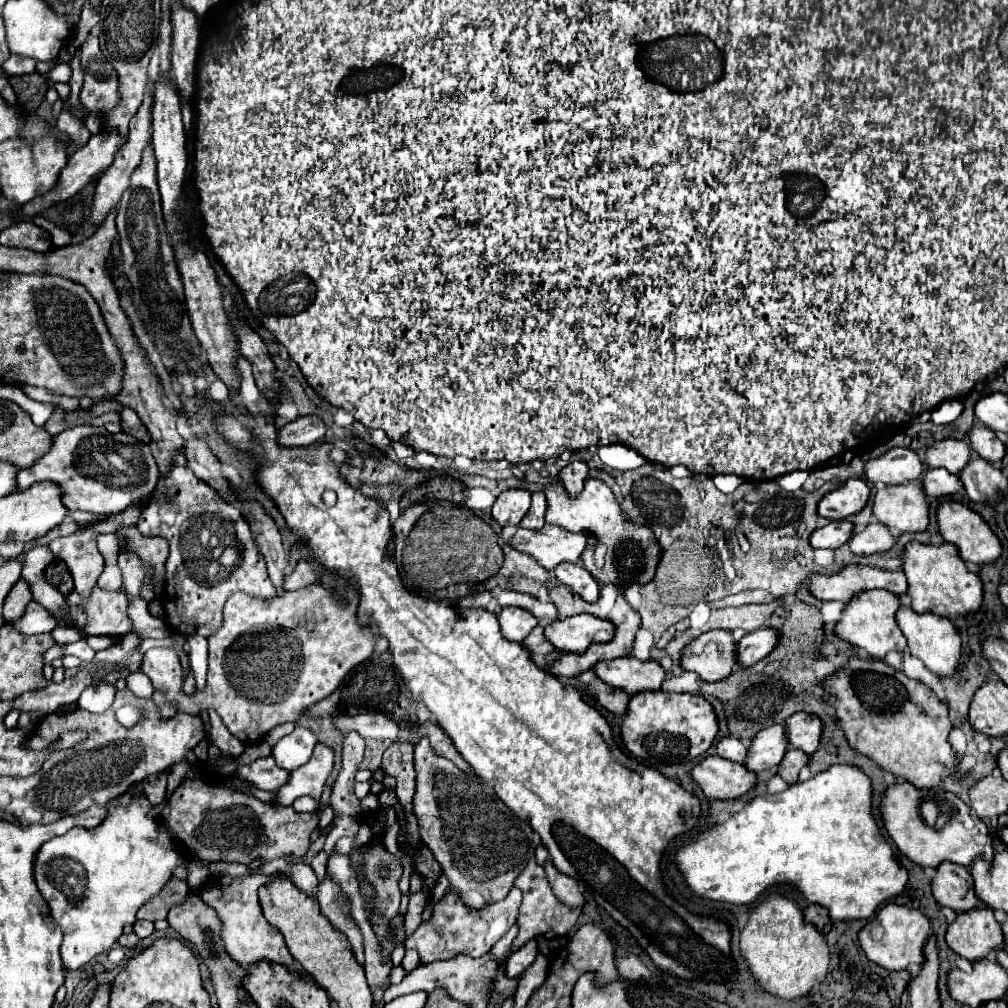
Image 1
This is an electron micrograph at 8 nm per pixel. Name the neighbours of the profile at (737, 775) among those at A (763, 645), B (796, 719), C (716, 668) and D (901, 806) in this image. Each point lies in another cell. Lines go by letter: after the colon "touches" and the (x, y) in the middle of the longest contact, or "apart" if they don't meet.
A: apart
B: apart
C: apart
D: apart

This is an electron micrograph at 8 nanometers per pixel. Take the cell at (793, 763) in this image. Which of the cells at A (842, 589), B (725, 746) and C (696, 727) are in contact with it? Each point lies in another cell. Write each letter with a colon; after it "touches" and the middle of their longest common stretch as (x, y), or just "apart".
A: apart
B: apart
C: apart

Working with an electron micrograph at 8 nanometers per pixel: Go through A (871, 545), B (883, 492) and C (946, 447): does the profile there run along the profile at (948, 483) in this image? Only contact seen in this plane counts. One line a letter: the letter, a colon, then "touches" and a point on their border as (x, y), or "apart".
A: apart
B: touches (922, 490)
C: touches (943, 469)

